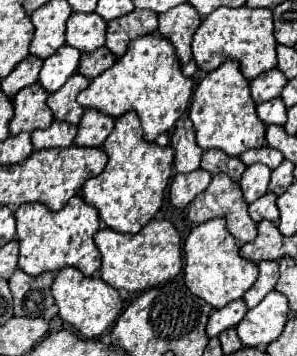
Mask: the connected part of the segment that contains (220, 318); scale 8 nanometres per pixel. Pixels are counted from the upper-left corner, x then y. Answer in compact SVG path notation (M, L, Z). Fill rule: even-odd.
M242 300L230 302L224 308L214 310L214 314L210 316L210 320L206 324L206 334L212 338L212 336L218 336L220 332L224 332L226 328L234 328L244 318L246 312L248 312L248 308Z

